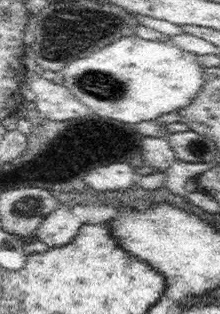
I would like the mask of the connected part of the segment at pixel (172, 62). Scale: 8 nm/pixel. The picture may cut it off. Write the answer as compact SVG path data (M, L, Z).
M134 33L98 49L83 59L75 59L63 67L63 85L75 94L90 111L100 117L108 117L123 123L141 123L161 117L163 113L179 112L187 107L195 95L203 90L204 66L197 60L197 54L177 47L171 40L147 40Z

